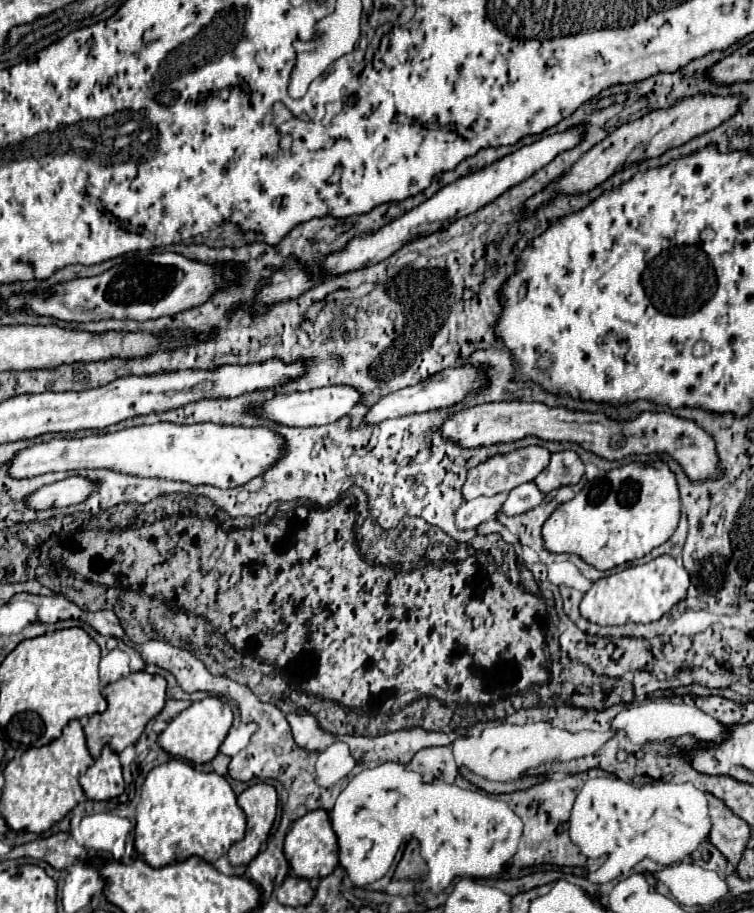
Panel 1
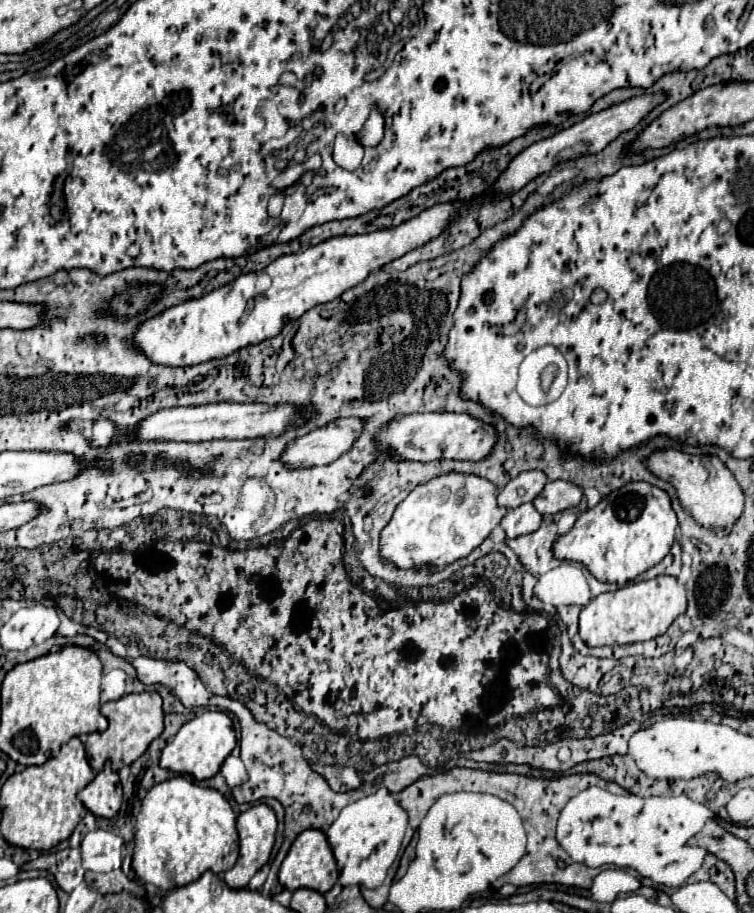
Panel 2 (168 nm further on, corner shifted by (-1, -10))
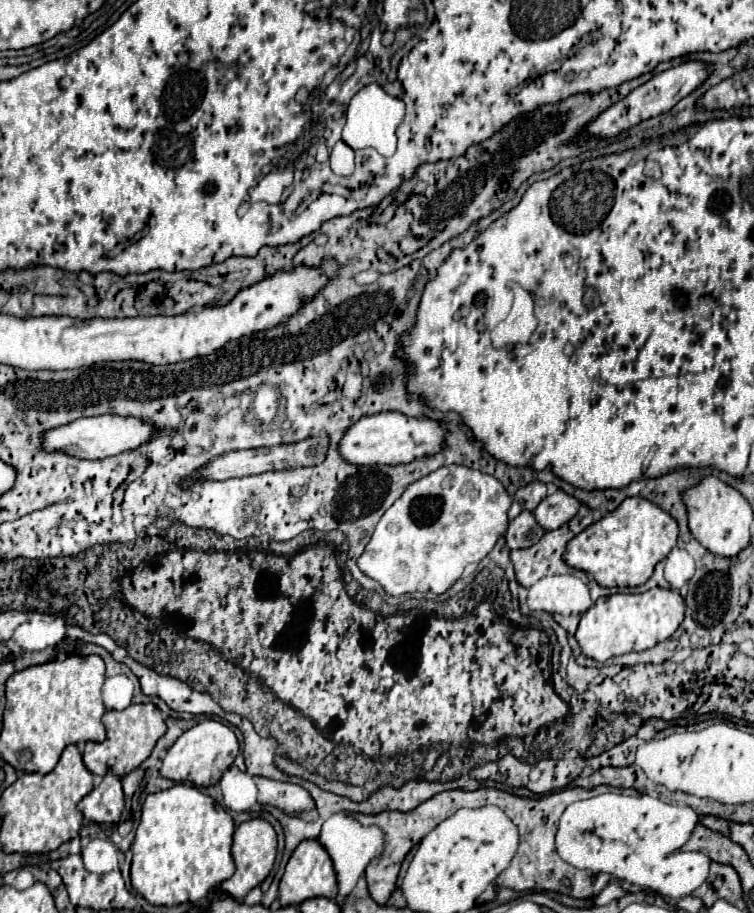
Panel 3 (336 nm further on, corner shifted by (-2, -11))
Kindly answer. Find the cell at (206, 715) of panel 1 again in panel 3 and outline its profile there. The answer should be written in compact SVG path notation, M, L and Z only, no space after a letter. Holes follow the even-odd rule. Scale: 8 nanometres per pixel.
M202 720L188 732L184 732L162 760L160 774L174 782L192 782L196 786L218 784L222 774L232 766L238 754L238 740L234 732L218 720Z

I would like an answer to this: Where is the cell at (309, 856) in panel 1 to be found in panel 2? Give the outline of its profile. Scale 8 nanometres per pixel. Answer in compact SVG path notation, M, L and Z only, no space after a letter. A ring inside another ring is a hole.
M305 829L303 833L299 833L279 869L279 883L291 891L299 887L307 887L307 889L325 893L335 885L337 877L339 877L339 871L337 871L333 851L327 843L327 835L321 829Z

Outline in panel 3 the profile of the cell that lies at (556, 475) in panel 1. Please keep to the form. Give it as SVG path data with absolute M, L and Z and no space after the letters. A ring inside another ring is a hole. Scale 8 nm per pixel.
M556 490L552 496L546 496L538 504L534 514L536 514L536 522L544 530L550 532L550 530L558 530L566 522L570 522L576 516L578 508L580 508L580 502L576 498L564 494L562 490Z

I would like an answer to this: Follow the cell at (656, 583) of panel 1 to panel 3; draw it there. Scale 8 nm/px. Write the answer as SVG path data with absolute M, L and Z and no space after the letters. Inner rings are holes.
M652 588L644 594L612 594L598 598L580 618L576 640L584 656L606 662L612 656L642 652L670 638L684 620L684 598L672 588Z

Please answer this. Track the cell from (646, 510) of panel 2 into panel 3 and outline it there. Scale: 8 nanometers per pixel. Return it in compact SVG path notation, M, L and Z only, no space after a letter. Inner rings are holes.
M628 498L620 504L620 508L616 508L616 512L606 514L602 520L594 522L584 532L574 536L568 542L564 560L568 566L590 574L600 586L634 588L634 586L642 586L652 576L654 566L670 554L670 550L676 546L676 540L678 540L678 524L676 520L672 520L668 512L664 512L662 508L656 508L656 504L648 504L648 500Z

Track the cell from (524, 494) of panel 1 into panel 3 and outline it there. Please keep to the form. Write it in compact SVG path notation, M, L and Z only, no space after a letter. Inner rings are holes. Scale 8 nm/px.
M522 512L516 520L510 522L504 536L510 550L520 550L520 548L534 546L544 536L544 528L536 524L532 512Z

